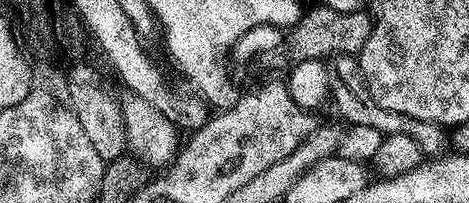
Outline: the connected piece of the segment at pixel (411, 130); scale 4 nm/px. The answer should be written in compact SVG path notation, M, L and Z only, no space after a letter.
M336 53L328 57L325 65L330 93L336 98L335 106L338 114L345 120L344 123L374 127L384 136L407 134L407 138L414 139L425 156L437 156L444 151L443 146L445 144L446 147L447 144L444 127L437 123L424 122L423 119L412 118L409 114L398 114L376 104L361 76L360 63L350 53Z

